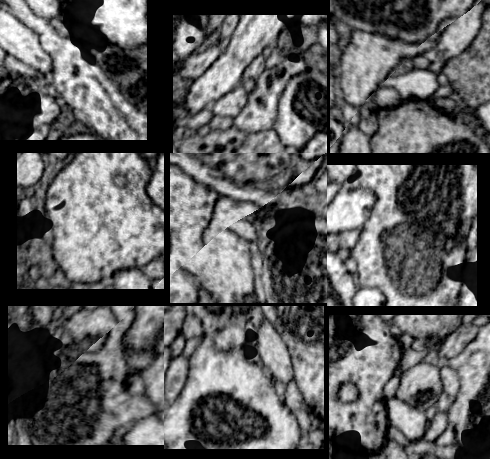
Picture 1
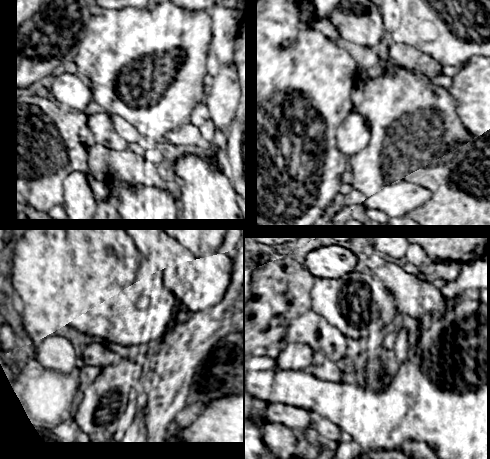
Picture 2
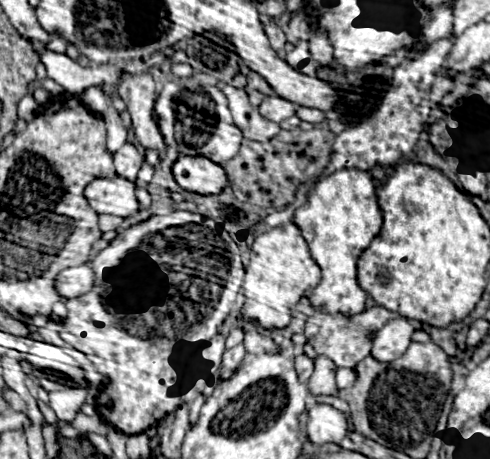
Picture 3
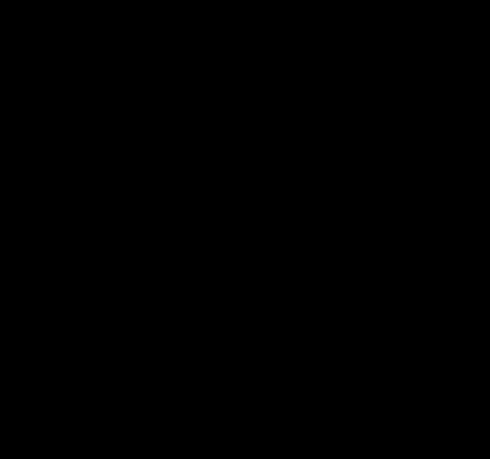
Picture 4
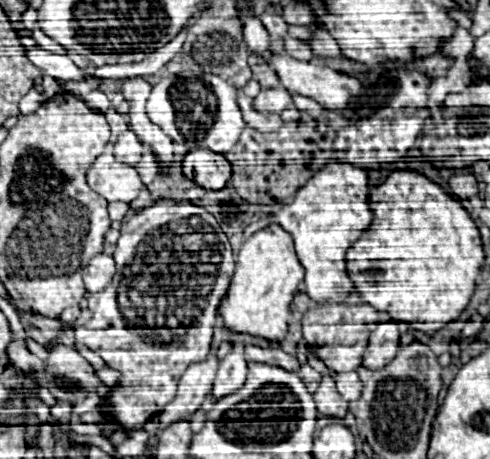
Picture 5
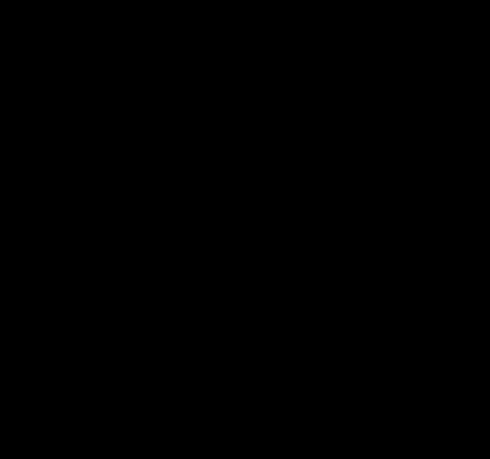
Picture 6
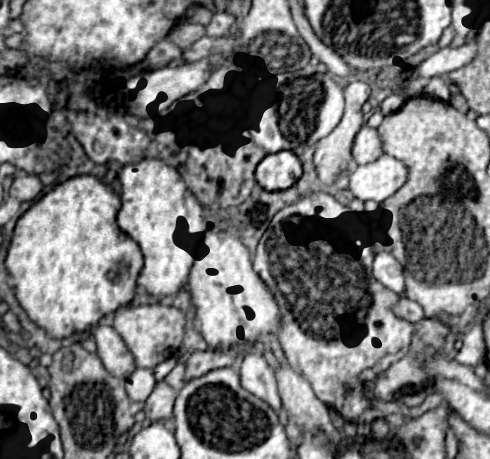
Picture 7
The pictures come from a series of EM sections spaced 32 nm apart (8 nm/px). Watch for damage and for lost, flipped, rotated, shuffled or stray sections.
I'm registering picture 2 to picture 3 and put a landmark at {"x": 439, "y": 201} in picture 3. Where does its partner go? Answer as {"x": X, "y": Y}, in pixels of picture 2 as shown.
{"x": 118, "y": 320}

